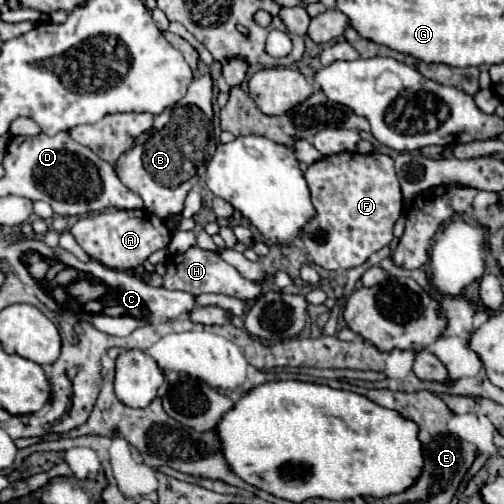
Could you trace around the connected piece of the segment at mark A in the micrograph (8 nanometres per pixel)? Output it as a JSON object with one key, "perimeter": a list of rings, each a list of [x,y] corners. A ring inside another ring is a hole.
{"perimeter":[[[110,207],[97,215],[81,217],[69,231],[91,259],[97,259],[105,267],[117,271],[137,269],[151,257],[151,253],[165,249],[171,241],[171,231],[165,225],[165,221],[147,213],[145,209],[125,211]]]}

